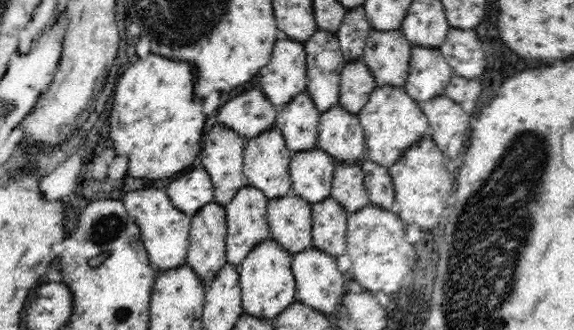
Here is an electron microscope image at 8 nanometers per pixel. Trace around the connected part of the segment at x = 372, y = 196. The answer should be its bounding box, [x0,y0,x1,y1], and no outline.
[362,159,395,210]

